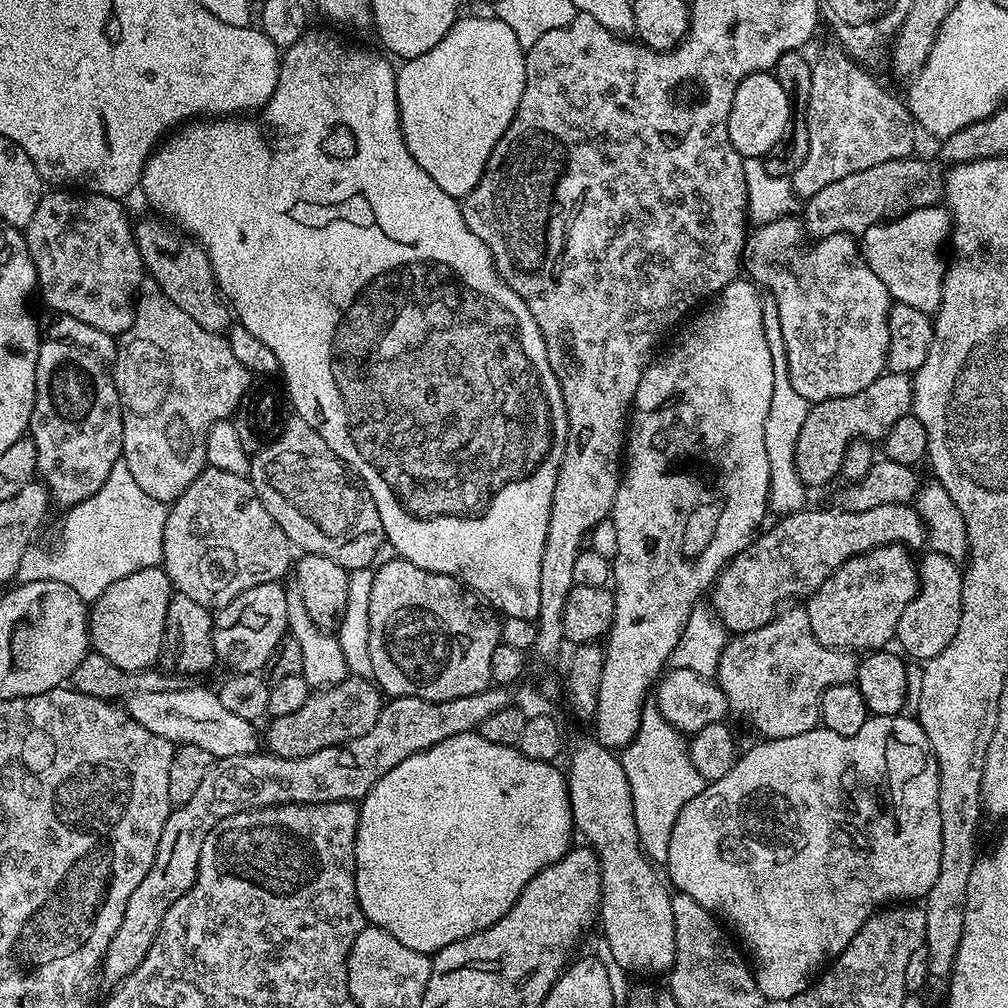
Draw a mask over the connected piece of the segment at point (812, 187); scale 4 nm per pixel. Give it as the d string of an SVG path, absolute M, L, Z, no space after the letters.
M829 42L812 60L812 85L806 110L806 130L810 134L810 150L806 162L790 177L792 188L797 197L807 198L818 194L822 186L846 178L858 170L878 166L891 160L907 160L913 155L912 147L916 144L918 125L912 119L912 111L903 99L891 96L874 77L863 72L861 65L853 60L839 44Z

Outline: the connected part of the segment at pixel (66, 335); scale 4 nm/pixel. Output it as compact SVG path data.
M61 315L60 324L53 326L49 332L43 333L40 349L38 350L38 366L36 367L36 397L34 398L34 410L28 423L30 439L34 442L34 448L38 450L38 466L36 467L39 479L48 490L48 495L57 504L71 506L90 498L110 478L110 470L114 470L116 464L121 463L124 450L124 423L122 422L122 410L120 409L120 399L116 389L116 377L114 375L114 365L116 363L117 341L108 336L102 330L94 330L94 326L86 326L86 322L78 322L78 318L70 318Z

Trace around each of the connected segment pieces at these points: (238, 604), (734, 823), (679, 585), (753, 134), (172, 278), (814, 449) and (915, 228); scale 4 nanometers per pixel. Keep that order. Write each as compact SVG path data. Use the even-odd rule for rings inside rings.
M263 584L254 586L238 598L230 601L225 608L215 613L212 621L212 637L214 638L214 650L216 659L221 665L232 668L233 673L260 672L263 669L266 658L274 651L274 646L288 632L288 619L286 618L286 594L285 585Z
M908 714L899 716L873 716L869 715L868 721L862 726L862 730L858 730L858 734L850 734L843 736L842 734L834 734L834 730L817 726L810 729L806 734L794 734L794 738L778 738L770 740L767 738L759 741L748 753L737 755L736 765L726 774L722 774L722 778L705 783L702 794L694 796L679 812L678 818L675 820L674 830L671 831L669 853L667 854L667 862L664 865L668 876L669 883L677 891L686 893L690 898L694 898L699 905L707 909L719 919L727 922L734 928L733 933L748 943L747 955L750 957L751 967L754 969L756 977L756 985L758 990L762 990L762 994L766 994L766 998L771 1000L789 1000L800 995L806 987L807 978L811 972L819 973L821 969L832 963L837 956L842 954L842 950L846 950L846 946L850 946L850 942L854 938L854 934L858 934L858 930L862 930L862 926L871 918L873 912L883 909L885 906L891 905L893 902L916 902L927 896L930 886L934 886L934 878L938 878L938 866L942 866L942 814L938 814L938 790L940 789L940 775L938 774L938 762L936 755L932 752L930 742L926 738L926 734L922 730L919 720Z
M751 279L731 280L703 309L705 312L697 318L696 324L689 326L688 333L681 338L680 344L673 346L672 353L669 356L657 355L644 369L642 378L638 382L636 396L631 402L630 427L626 432L626 467L622 472L620 489L614 498L610 517L618 530L618 554L610 561L610 580L613 585L616 583L616 588L614 587L614 622L612 629L607 634L606 643L603 645L602 686L598 690L598 706L594 717L594 725L596 724L594 735L600 743L610 749L623 750L627 744L632 743L640 725L640 716L646 707L644 699L647 696L649 699L658 677L671 661L674 650L678 646L678 638L682 638L682 630L686 630L686 622L690 618L690 614L701 603L700 595L703 592L705 595L716 583L720 571L747 544L751 544L756 539L765 523L765 521L763 522L764 515L769 515L770 458L766 458L764 423L766 414L770 414L770 398L774 398L774 382L778 377L774 370L774 362L770 362L770 346L766 346L766 330L762 326L763 305L764 300L761 293Z
M771 71L755 72L742 78L734 94L728 119L730 142L740 156L767 157L787 137L791 119L792 105L788 102L786 90L782 90L775 75Z
M160 218L152 219L156 220L137 219L134 224L136 245L145 273L163 290L166 298L170 298L170 302L174 302L174 306L178 306L178 310L182 310L189 318L194 318L194 322L198 322L202 330L227 333L234 323L234 313L229 301L224 299L220 289L216 287L208 252L171 223Z
M885 371L866 390L846 398L830 398L809 407L806 422L798 434L794 462L802 482L809 489L820 488L840 476L842 458L853 440L883 441L898 418L912 411L912 376Z
M940 206L916 208L905 216L899 216L892 218L897 220L889 219L879 229L881 240L863 241L864 260L870 266L870 270L878 274L882 286L886 286L889 296L895 303L914 306L914 310L922 310L929 314L935 313L942 298L946 267L945 257L940 257L940 251L943 248L945 251L950 240L951 215L947 207Z

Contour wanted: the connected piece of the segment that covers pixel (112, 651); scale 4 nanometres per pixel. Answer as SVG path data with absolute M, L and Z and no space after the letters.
M163 567L143 568L126 578L118 578L114 586L106 586L91 605L88 614L88 638L91 647L102 658L122 666L122 670L142 672L160 659L166 634L166 614L174 589Z

